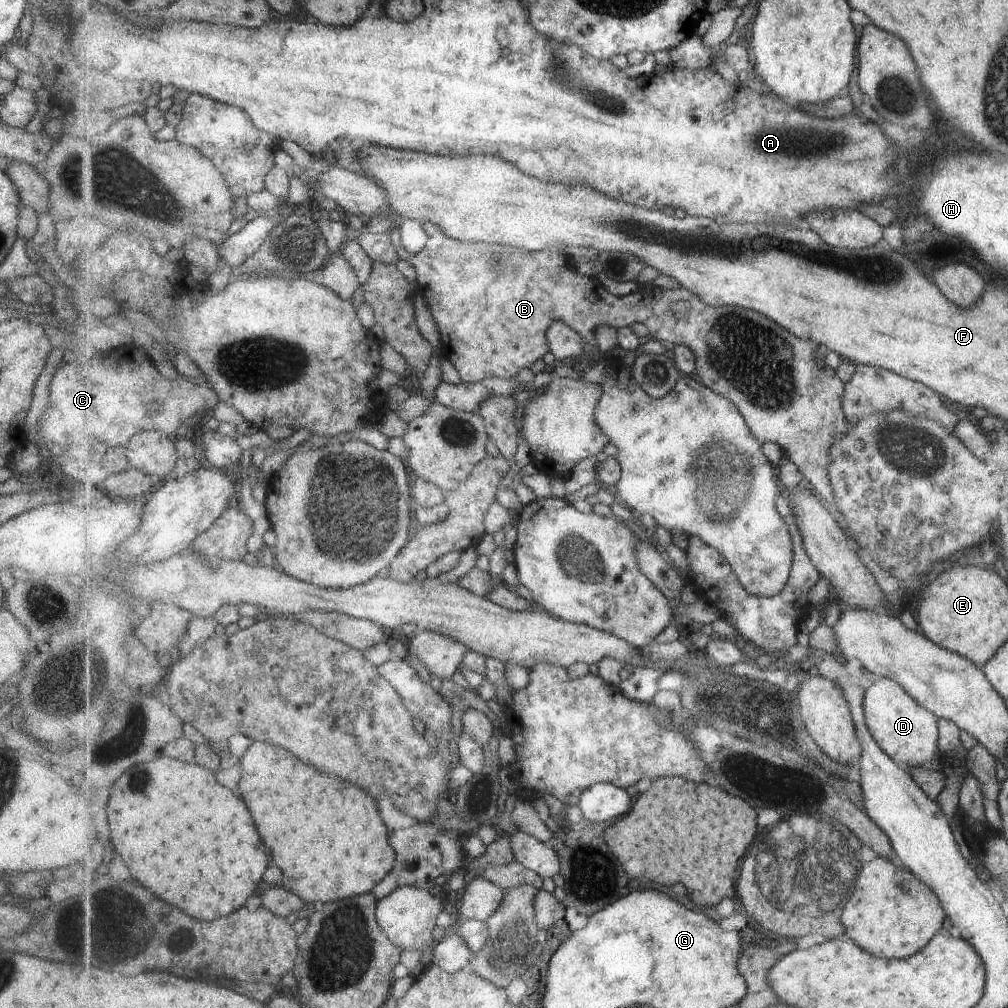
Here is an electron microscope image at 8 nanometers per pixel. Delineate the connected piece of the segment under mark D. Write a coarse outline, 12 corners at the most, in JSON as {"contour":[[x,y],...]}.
{"contour":[[894,680],[866,690],[876,743],[905,771],[927,766],[935,715]]}

